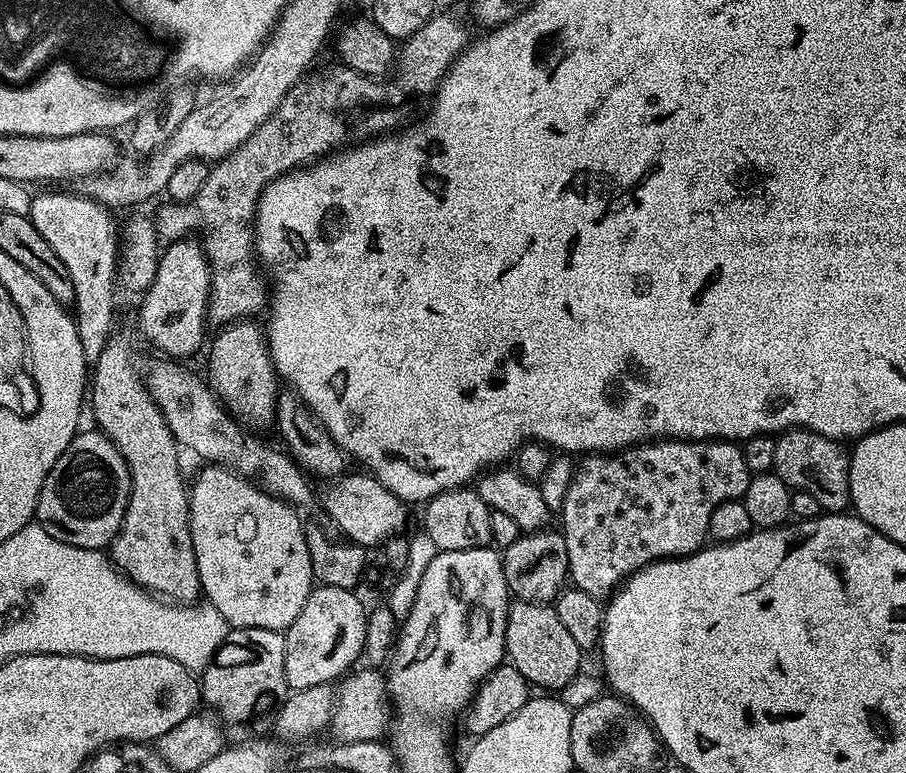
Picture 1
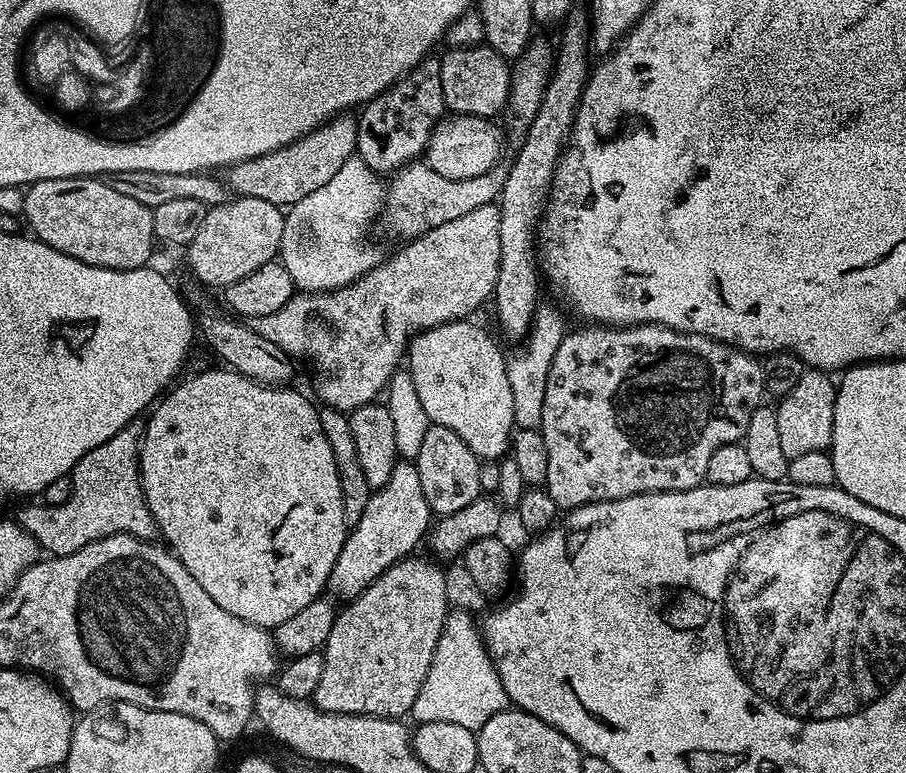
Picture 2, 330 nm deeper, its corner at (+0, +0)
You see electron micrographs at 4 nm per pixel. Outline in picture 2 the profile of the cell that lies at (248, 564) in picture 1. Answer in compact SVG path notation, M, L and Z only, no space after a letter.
M219 367L192 376L189 380L181 379L167 393L169 396L165 395L151 409L147 417L148 425L145 423L142 428L140 485L162 540L164 536L163 543L167 545L172 555L182 562L190 578L194 578L194 582L198 582L198 586L202 586L202 590L206 590L206 594L210 594L210 598L214 598L214 602L218 602L222 610L234 614L234 618L242 618L242 622L250 622L259 628L274 630L282 622L294 618L294 614L298 614L315 600L321 599L322 593L327 589L328 579L346 537L338 466L332 447L322 430L315 403L312 405L302 393L288 388L292 386L273 386L246 378L241 372L233 372L227 367Z

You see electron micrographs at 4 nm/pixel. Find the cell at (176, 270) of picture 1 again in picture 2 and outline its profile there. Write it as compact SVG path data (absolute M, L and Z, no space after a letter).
M241 196L229 199L227 204L209 207L200 216L186 244L186 264L202 283L217 290L229 288L238 278L246 278L246 274L254 274L258 266L277 259L283 225L284 212L262 198Z

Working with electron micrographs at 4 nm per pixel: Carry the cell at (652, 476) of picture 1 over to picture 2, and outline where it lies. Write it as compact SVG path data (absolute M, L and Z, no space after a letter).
M637 324L635 326L580 326L577 332L569 331L558 346L550 374L546 378L546 402L542 402L542 418L539 430L548 447L548 478L546 489L557 509L571 510L592 504L595 500L617 500L639 492L677 492L698 488L706 480L706 466L710 466L710 454L723 444L743 441L750 426L754 410L761 407L766 396L764 365L753 353L745 352L730 344L704 336L700 332L679 332L664 324Z

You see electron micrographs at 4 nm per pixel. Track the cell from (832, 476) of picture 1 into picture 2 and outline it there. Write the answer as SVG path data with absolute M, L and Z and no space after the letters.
M809 367L788 393L775 405L778 418L778 439L782 441L782 450L791 458L798 454L806 454L809 450L823 452L831 449L832 435L834 434L834 402L836 401L837 385L831 380L827 371Z

